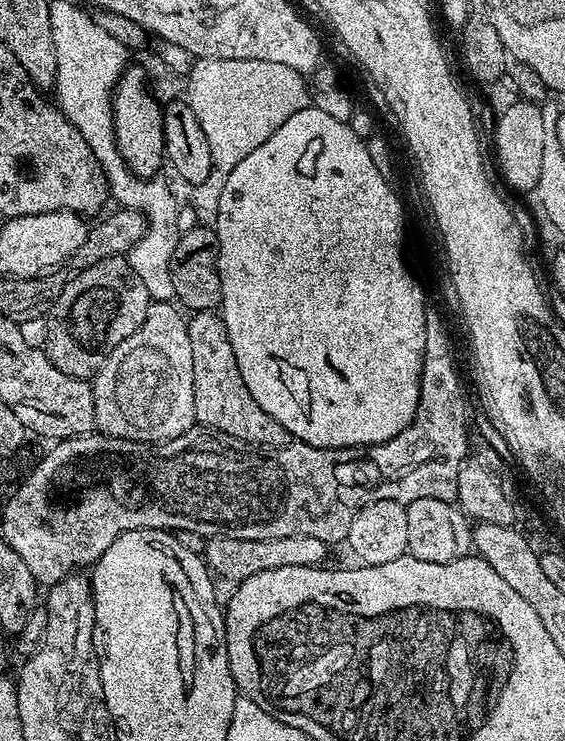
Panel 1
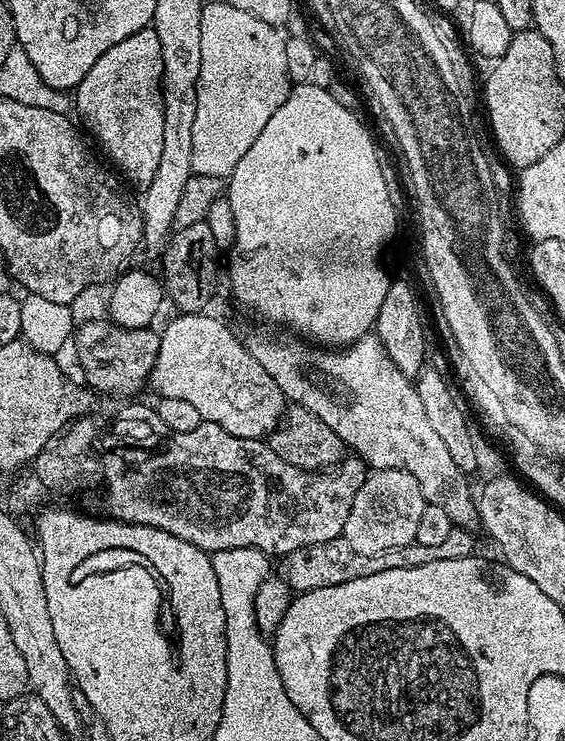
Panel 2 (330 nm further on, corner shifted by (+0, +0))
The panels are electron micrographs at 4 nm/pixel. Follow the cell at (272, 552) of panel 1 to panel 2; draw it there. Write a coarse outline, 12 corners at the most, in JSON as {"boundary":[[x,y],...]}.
{"boundary":[[452,527],[442,546],[407,544],[358,554],[344,539],[286,554],[293,593],[338,586],[391,568],[466,558],[473,533]]}

